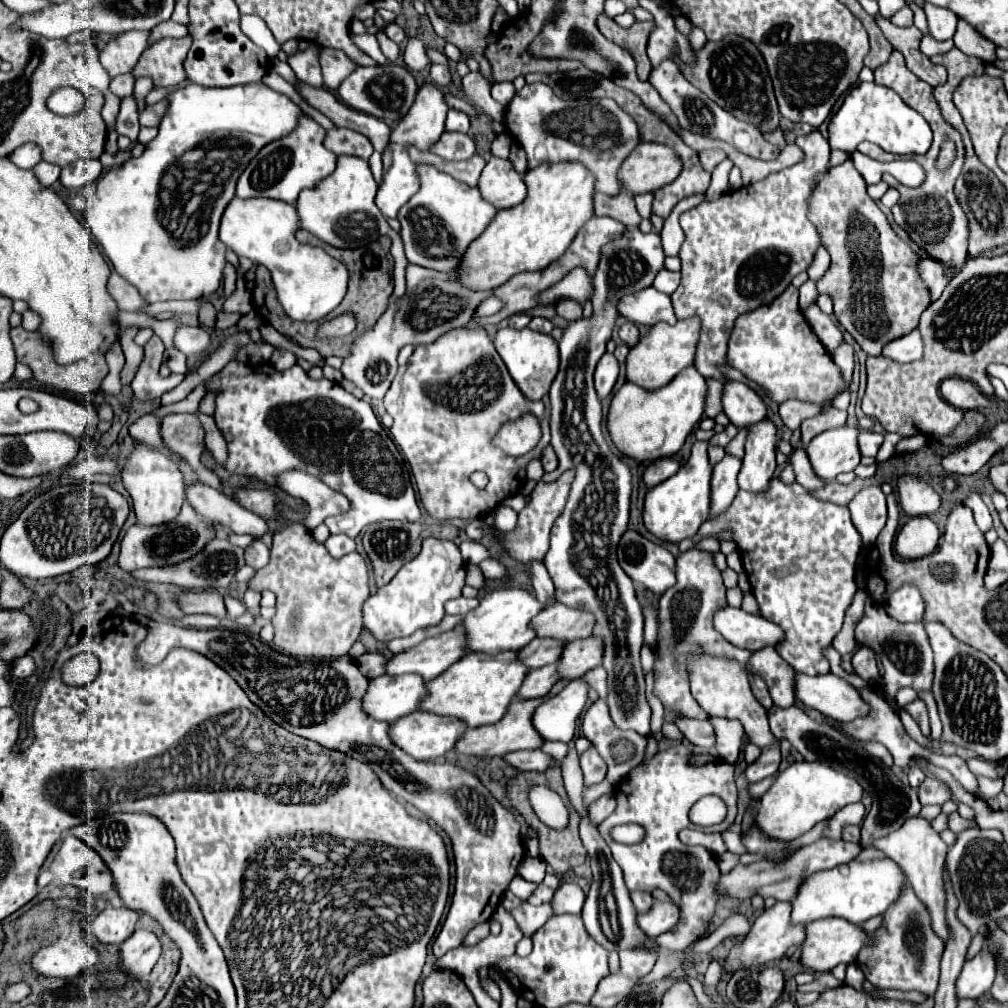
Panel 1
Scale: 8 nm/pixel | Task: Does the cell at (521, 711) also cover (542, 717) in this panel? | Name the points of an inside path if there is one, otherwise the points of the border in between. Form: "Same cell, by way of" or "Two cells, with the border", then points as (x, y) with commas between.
Two cells, with the border (543, 700), (537, 706), (535, 712), (533, 712), (532, 723), (533, 728), (537, 729), (537, 732), (543, 737), (544, 741)

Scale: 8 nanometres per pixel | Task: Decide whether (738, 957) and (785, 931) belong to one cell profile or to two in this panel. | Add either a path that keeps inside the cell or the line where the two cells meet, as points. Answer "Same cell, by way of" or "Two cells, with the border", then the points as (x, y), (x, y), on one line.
Same cell, by way of (764, 949)

